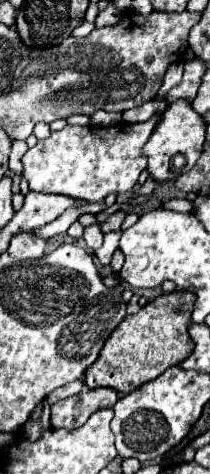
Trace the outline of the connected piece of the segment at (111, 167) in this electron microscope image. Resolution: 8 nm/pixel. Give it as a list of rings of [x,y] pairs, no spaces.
[[[155,115],[145,123],[117,123],[103,129],[67,125],[23,155],[23,177],[29,181],[31,191],[67,195],[91,203],[103,201],[109,193],[129,191],[147,167],[147,157],[141,149],[159,121],[161,115]]]

